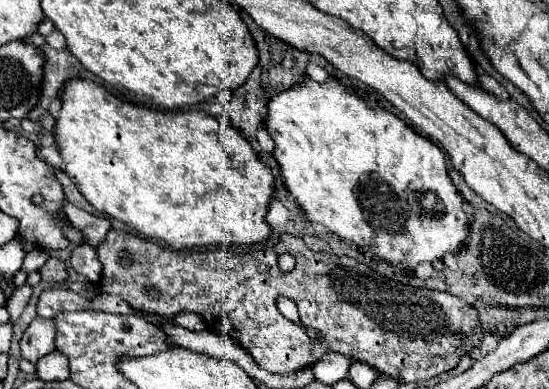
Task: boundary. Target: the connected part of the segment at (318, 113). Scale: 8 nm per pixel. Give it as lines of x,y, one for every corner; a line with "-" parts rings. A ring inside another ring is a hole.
305,78
301,84
293,86
291,90
275,94
275,96
271,98
271,102
269,102
269,116
267,116
267,124
265,124
265,126
267,126
267,130
269,130
271,138
273,138
273,142
275,142
275,152
273,152
273,156
275,156
275,160
277,160
279,166
281,166
281,174
283,174
283,178
285,178
287,190
291,192
291,196
295,198
295,202
301,206
301,210
307,214
307,218
309,218
311,222
323,224
329,232
337,234
341,240
351,240
351,242
355,242
357,246
367,246
367,250
369,250
373,256
377,256
377,258
381,258
381,260
385,260
385,262
389,262
389,264
393,264
393,266
403,264
403,266
407,266
407,268
415,268
415,266
421,264
421,262
431,262
431,264
433,264
433,262
437,262
437,260
443,260
445,254
455,254
455,252
459,252
459,250
467,244
467,238
469,238
469,218
467,218
467,214
463,212
463,198
461,198
461,194
457,192
457,188
453,186
451,178
447,176
447,164
445,164
445,154
443,154
443,150
441,150
439,146
435,146
431,140
427,140
427,138
423,138
423,136
415,134
415,132
413,132
401,118
397,118
395,114
391,114
391,112
387,112
387,110
383,110
383,108
375,108
375,110
373,110
373,108
363,102
363,98
359,98
355,92
349,92
341,82
329,80
329,82
325,82
325,84
317,84
317,82
309,80
309,78
-
391,222
395,222
395,224
403,222
403,224
401,224
401,230
389,230
389,224
391,224

